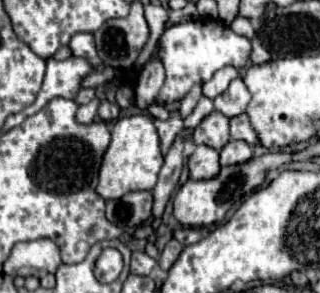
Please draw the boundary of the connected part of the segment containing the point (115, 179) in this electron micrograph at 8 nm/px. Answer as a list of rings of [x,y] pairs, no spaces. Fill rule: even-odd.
[[[131,115],[115,123],[111,131],[111,143],[103,155],[99,169],[97,193],[103,199],[123,197],[127,191],[151,191],[157,183],[157,173],[163,165],[163,155],[159,151],[159,135],[155,133],[151,115]]]

